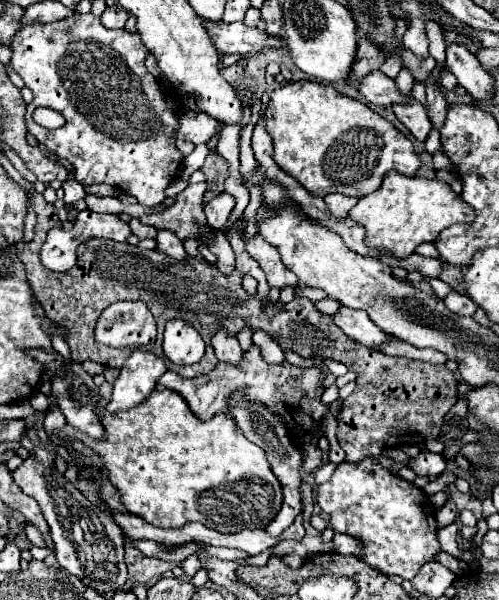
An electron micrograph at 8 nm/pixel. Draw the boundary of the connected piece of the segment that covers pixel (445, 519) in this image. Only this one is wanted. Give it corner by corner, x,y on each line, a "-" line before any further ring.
449,499
439,511
437,511
437,527
447,527
451,523
455,523
457,519
457,509
455,509
455,503

